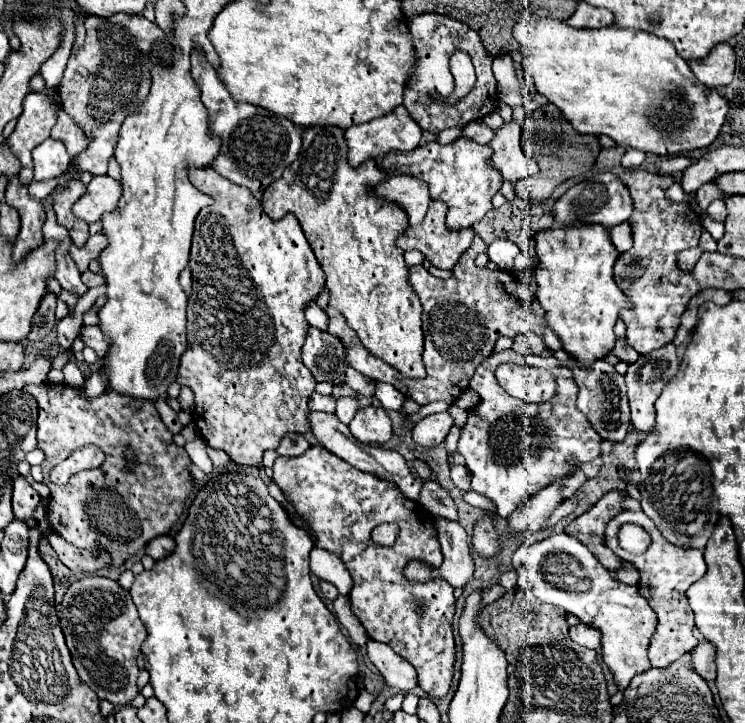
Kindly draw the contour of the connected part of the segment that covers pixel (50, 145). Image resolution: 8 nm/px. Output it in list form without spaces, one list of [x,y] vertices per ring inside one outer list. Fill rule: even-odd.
[[[48,138],[34,148],[32,160],[34,160],[34,180],[50,180],[62,176],[72,158],[68,156],[66,146],[62,142]]]

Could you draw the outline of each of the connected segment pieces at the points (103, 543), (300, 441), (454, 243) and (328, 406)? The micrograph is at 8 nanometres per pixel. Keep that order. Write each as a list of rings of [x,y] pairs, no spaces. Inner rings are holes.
[[[28,384],[26,388],[38,400],[38,448],[44,452],[44,484],[50,488],[48,502],[48,522],[50,528],[60,534],[68,544],[76,548],[92,550],[92,552],[108,552],[112,558],[112,566],[122,566],[128,558],[132,558],[138,550],[144,550],[150,540],[156,536],[168,534],[174,522],[180,518],[184,510],[184,502],[188,494],[194,490],[194,482],[188,474],[190,458],[186,450],[178,448],[172,440],[172,432],[160,424],[160,414],[156,412],[152,400],[132,400],[132,396],[124,396],[118,392],[104,392],[100,396],[88,398],[82,388],[74,388],[68,384]],[[96,444],[106,454],[106,460],[96,470],[76,472],[66,486],[56,486],[50,480],[50,470],[66,460],[74,450]],[[126,446],[134,452],[134,466],[126,466]]]
[[[288,434],[286,440],[282,440],[280,448],[276,450],[280,456],[300,456],[310,448],[308,440],[300,434]]]
[[[432,200],[430,208],[428,208],[428,212],[424,216],[424,220],[418,226],[412,226],[406,232],[402,232],[398,236],[398,240],[396,240],[396,246],[400,250],[404,250],[404,252],[408,252],[408,250],[420,250],[426,256],[426,260],[430,260],[432,266],[452,270],[454,264],[458,262],[460,254],[470,246],[470,242],[474,238],[474,230],[472,228],[462,228],[462,230],[454,232],[454,230],[446,228],[444,220],[446,220],[446,204]]]
[[[312,394],[310,400],[308,400],[308,408],[310,410],[320,410],[320,412],[328,412],[328,414],[334,414],[334,408],[336,408],[336,400],[332,396],[322,396],[322,394]]]

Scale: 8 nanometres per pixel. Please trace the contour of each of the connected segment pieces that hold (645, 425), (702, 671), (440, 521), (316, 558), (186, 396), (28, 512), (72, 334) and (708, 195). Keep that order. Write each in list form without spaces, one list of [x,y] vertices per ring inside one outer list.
[[[666,344],[650,354],[644,354],[634,364],[628,366],[626,386],[628,386],[628,400],[630,400],[630,410],[632,410],[632,424],[634,424],[634,430],[638,430],[640,434],[648,434],[654,430],[654,420],[656,420],[654,402],[660,396],[666,382],[678,372],[678,368],[680,368],[680,360],[678,360],[674,344]]]
[[[700,642],[692,650],[692,664],[700,676],[704,676],[706,682],[712,682],[716,678],[716,648],[710,642]]]
[[[436,518],[436,530],[438,530],[438,540],[442,544],[442,554],[444,554],[444,562],[438,568],[438,572],[454,588],[464,588],[474,574],[468,536],[458,522],[452,522],[446,518]]]
[[[314,548],[310,554],[310,562],[312,562],[312,572],[320,580],[332,582],[342,596],[348,596],[348,592],[352,588],[352,578],[350,578],[350,572],[346,570],[344,562],[336,554],[326,552],[322,548]]]
[[[182,386],[180,390],[180,396],[178,396],[178,402],[180,402],[180,408],[184,412],[192,412],[194,410],[194,394],[188,386]]]
[[[16,476],[16,480],[12,480],[12,508],[14,508],[14,516],[18,520],[32,520],[32,512],[36,510],[38,502],[40,502],[40,496],[28,484],[28,480],[24,476]]]
[[[98,286],[88,290],[88,296],[84,296],[80,302],[76,303],[75,310],[72,314],[62,319],[57,329],[58,344],[67,350],[70,350],[74,340],[80,335],[80,330],[83,325],[83,315],[94,302],[98,296],[106,294],[106,286]]]
[[[708,182],[708,184],[700,186],[698,192],[696,192],[696,202],[698,202],[698,206],[700,206],[702,212],[704,212],[704,210],[708,208],[708,204],[710,204],[712,200],[716,200],[716,198],[724,200],[726,196],[724,196],[724,192],[720,192],[720,188],[718,188],[714,182]]]

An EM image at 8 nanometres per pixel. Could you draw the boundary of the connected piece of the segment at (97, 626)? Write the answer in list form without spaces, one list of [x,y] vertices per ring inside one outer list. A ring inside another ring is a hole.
[[[86,576],[70,584],[58,612],[60,626],[80,680],[88,684],[100,700],[108,700],[112,704],[130,702],[138,694],[138,656],[140,644],[146,638],[146,628],[138,618],[130,592],[116,580]]]

